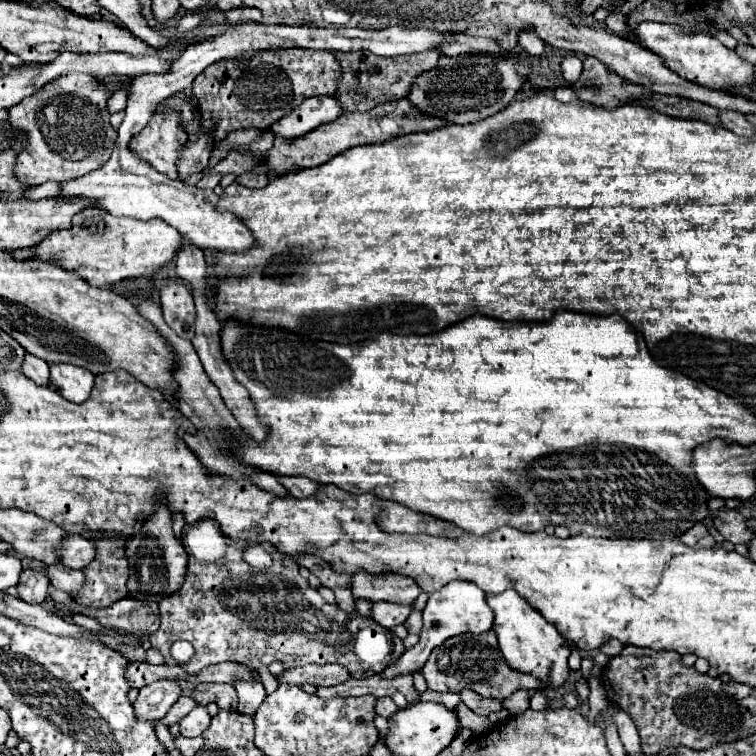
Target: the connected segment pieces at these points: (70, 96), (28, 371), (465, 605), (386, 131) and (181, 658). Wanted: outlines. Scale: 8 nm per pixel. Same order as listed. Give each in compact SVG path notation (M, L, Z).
M65 75L47 83L37 95L17 103L17 107L11 107L11 125L29 133L25 151L17 157L17 177L29 185L41 185L45 181L79 179L101 167L109 159L117 139L107 109L111 95L113 91L91 75Z
M27 353L25 363L23 363L23 375L27 375L37 385L49 385L49 363Z
M451 581L445 587L433 591L429 595L429 601L423 609L423 629L421 629L421 639L415 647L407 649L395 663L387 665L381 673L377 673L381 679L393 679L399 675L407 675L407 673L415 673L419 671L425 661L429 659L429 653L441 645L445 639L459 635L459 633L483 633L489 631L493 623L493 611L489 609L489 605L485 603L485 593L467 581Z
M407 97L393 99L389 103L381 103L381 107L373 107L373 111L365 113L341 113L335 121L325 123L317 129L313 129L309 135L303 135L295 141L285 141L281 137L275 137L275 145L269 153L265 153L265 165L269 165L271 171L277 175L295 171L295 169L307 169L315 165L327 163L337 153L343 153L355 145L371 145L371 143L385 143L389 139L409 135L409 133L423 133L447 127L447 119L439 119L435 115L427 115L421 109L417 109Z
M179 639L179 641L175 641L173 647L171 647L171 655L173 655L173 659L175 659L179 665L185 665L185 663L195 655L195 649L193 649L191 643Z

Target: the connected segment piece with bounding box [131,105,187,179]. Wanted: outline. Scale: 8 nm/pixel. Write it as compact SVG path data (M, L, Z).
M165 105L163 111L153 113L151 121L131 139L131 147L157 171L175 179L175 161L185 141L187 133L183 129L181 111L175 111L169 105Z

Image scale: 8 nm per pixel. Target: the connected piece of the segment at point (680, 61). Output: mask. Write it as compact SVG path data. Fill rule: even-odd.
M643 21L635 27L629 27L629 31L635 35L639 45L661 57L671 71L689 81L703 83L703 87L709 89L733 87L733 83L749 83L749 75L753 75L751 63L741 61L735 51L727 49L723 43L719 43L715 37L707 33L687 31L673 23L655 23L655 21Z

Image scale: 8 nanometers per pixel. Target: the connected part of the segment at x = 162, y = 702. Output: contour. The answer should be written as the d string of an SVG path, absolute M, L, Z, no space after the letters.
M161 679L139 689L139 697L133 703L133 709L139 719L157 721L167 715L167 711L183 695L179 679Z

